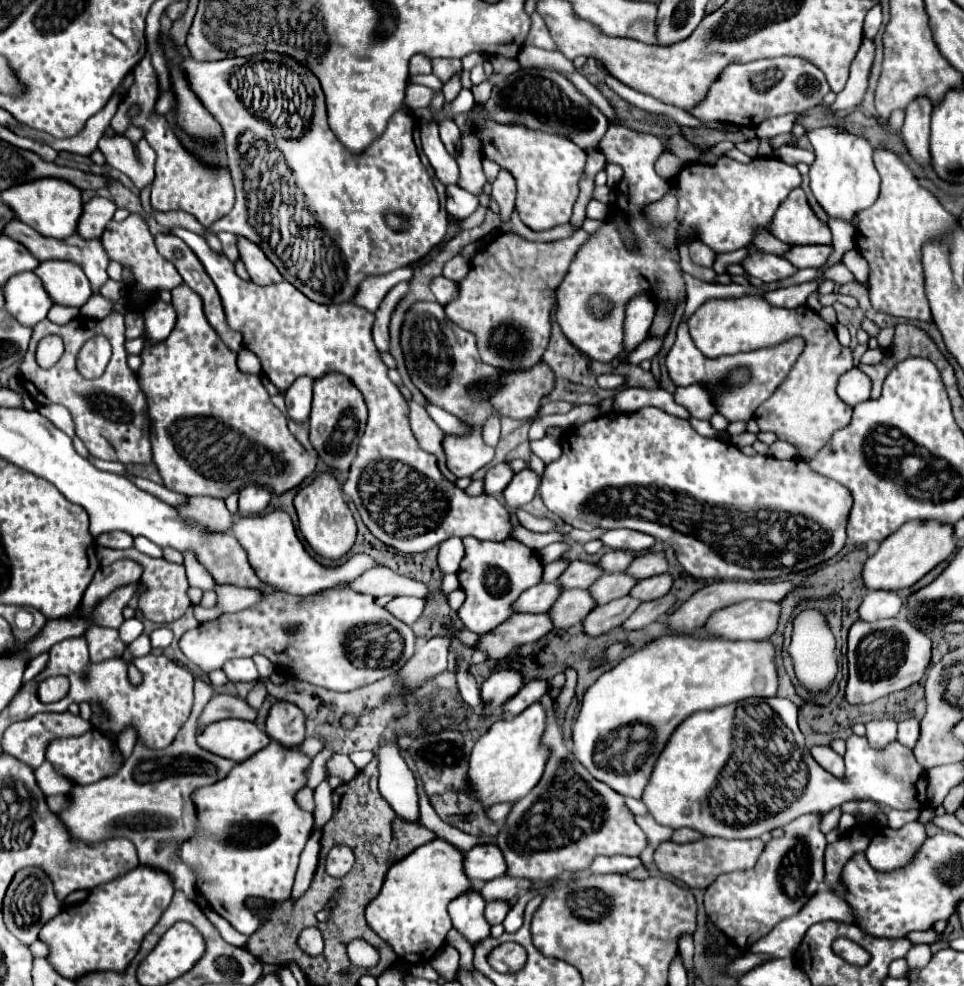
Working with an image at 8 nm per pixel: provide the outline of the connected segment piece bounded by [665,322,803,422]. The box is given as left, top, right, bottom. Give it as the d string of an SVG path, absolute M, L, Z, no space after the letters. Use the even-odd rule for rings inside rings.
M681 322L677 328L677 340L673 344L673 348L669 350L667 358L665 358L665 366L669 372L671 382L677 388L685 388L685 386L693 386L699 384L703 388L711 390L711 398L713 398L713 406L717 406L717 412L721 416L725 416L729 422L735 420L751 420L755 408L765 402L775 388L785 380L785 376L789 374L791 366L795 364L795 358L799 358L801 350L803 350L803 342L801 338L793 338L785 344L773 346L773 348L763 348L763 350L755 350L749 354L735 354L735 356L719 356L719 358L705 358L703 354L693 346L693 340L687 332L687 322ZM735 368L753 368L753 376L749 376L747 382L743 384L733 384L731 378L727 376L731 370Z

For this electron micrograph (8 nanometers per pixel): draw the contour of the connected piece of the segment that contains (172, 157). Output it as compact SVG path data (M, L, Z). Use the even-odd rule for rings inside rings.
M149 54L133 68L133 74L135 74L135 82L129 88L129 92L125 94L125 98L121 100L119 110L117 110L117 114L111 120L111 128L117 134L123 134L131 124L145 128L144 138L151 144L151 148L157 154L155 182L153 182L153 190L151 190L151 206L153 206L153 210L155 212L183 210L183 212L189 212L191 216L195 216L199 220L199 224L203 224L207 228L213 222L217 222L219 218L223 218L233 208L235 196L233 196L231 176L229 176L229 172L211 170L211 168L203 166L199 160L195 160L179 144L179 140L175 138L171 126L165 122L165 118L157 116L153 112L153 106L157 102L157 76L155 76L155 70L151 66ZM133 106L139 108L137 116L129 116L129 110Z

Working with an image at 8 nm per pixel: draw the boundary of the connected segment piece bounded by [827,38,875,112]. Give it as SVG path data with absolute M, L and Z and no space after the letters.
M865 38L857 56L851 62L845 90L837 94L837 100L831 106L827 106L827 110L835 112L835 110L841 110L841 108L857 106L861 102L861 98L867 90L867 76L869 76L871 64L873 64L873 56L875 56L875 44L873 44L873 40Z

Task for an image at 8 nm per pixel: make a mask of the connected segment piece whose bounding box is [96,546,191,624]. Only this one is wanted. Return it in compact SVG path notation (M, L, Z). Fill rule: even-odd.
M97 547L97 558L101 566L108 566L109 562L113 563L119 559L129 558L139 562L145 570L141 576L141 582L145 586L145 592L139 598L139 608L145 614L147 620L165 624L165 622L173 622L177 618L181 618L185 614L185 610L189 608L191 600L187 596L187 576L185 576L185 568L179 564L171 564L165 558L149 558L149 556L142 554L134 547L126 550L111 550L110 548ZM109 555L110 558L109 558Z

